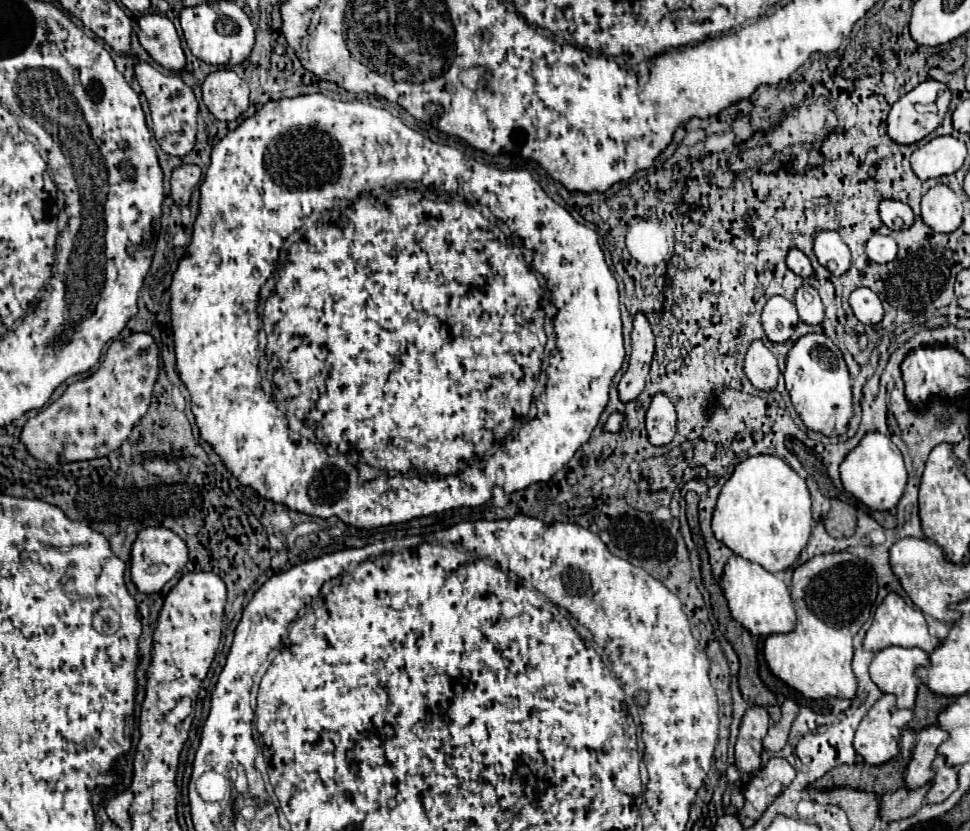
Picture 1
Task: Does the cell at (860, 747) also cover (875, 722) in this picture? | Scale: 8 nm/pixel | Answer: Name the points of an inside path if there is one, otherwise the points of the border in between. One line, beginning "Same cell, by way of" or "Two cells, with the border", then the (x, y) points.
Same cell, by way of (857, 745)

